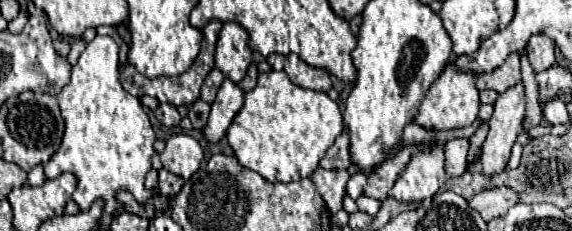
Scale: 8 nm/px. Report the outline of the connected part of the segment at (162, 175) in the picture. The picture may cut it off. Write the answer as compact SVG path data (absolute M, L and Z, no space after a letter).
M167 169L159 171L159 191L165 193L165 197L169 197L169 199L175 197L181 191L181 187L183 187L183 179L181 177L169 173Z

